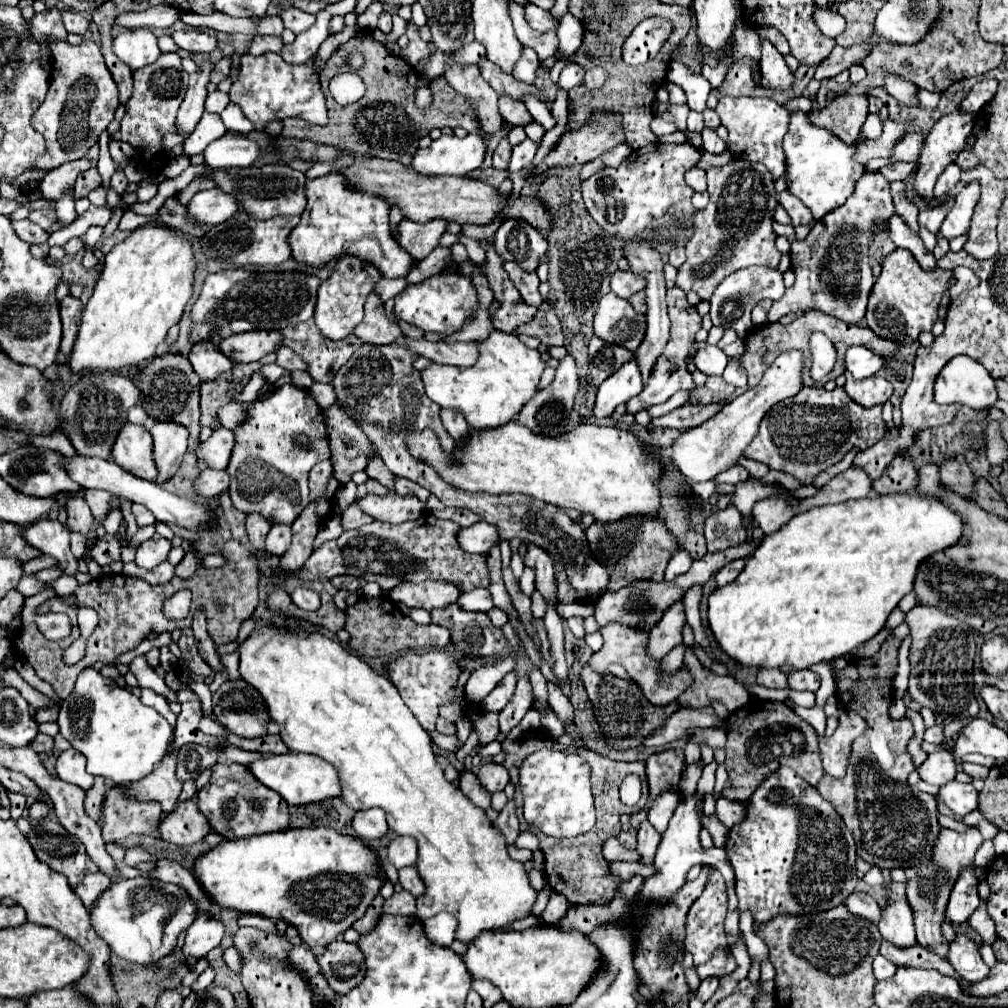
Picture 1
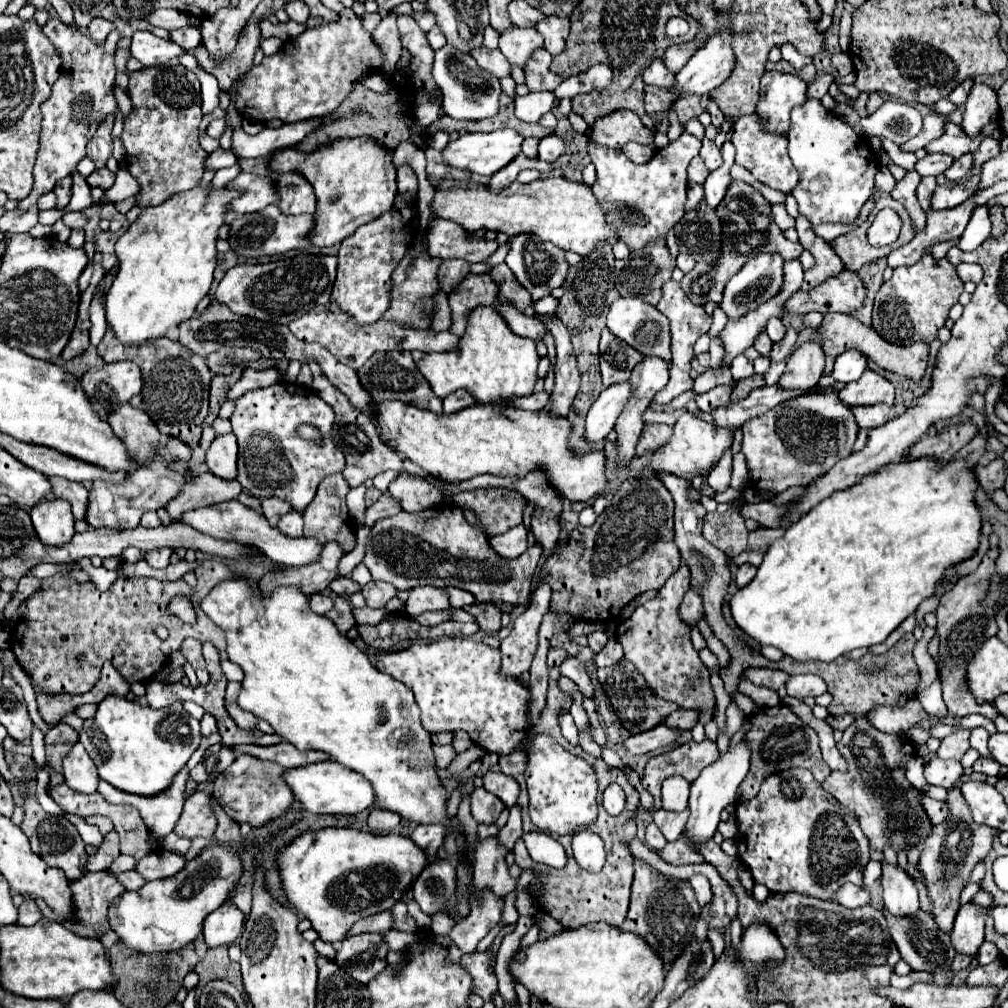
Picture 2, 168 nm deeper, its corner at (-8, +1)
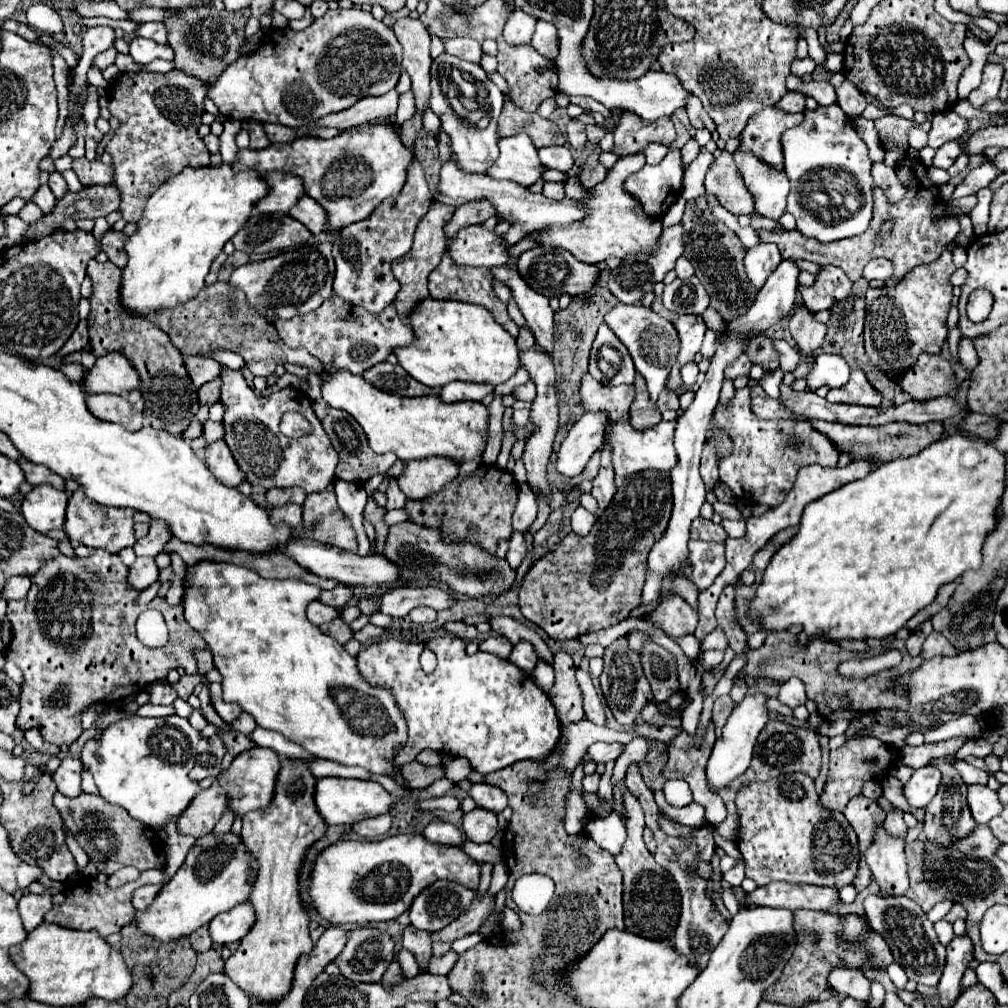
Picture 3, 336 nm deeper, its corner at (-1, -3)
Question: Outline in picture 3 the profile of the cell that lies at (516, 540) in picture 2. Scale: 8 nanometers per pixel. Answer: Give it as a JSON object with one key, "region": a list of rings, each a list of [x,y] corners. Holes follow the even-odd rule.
{"region":[[[514,531],[512,537],[510,537],[510,547],[508,547],[508,553],[506,553],[506,559],[508,563],[518,569],[518,565],[522,563],[524,555],[526,555],[528,547],[526,547],[526,541],[524,541],[524,535],[520,531]]]}

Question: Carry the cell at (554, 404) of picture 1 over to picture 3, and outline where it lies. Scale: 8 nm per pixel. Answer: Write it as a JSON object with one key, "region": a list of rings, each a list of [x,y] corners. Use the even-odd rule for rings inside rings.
{"region":[[[502,265],[502,267],[492,267],[490,271],[498,281],[502,281],[510,287],[528,327],[532,329],[532,333],[536,337],[536,343],[550,353],[554,349],[556,325],[554,325],[554,311],[548,303],[548,299],[538,295],[534,289],[530,289],[518,275],[516,267]]]}

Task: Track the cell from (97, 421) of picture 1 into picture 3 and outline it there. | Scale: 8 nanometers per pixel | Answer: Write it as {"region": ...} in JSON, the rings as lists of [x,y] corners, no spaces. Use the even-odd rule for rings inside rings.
{"region":[[[108,353],[100,357],[92,369],[86,371],[80,385],[90,395],[94,393],[128,395],[132,389],[138,389],[140,379],[134,367],[128,361],[124,361],[122,353]]]}

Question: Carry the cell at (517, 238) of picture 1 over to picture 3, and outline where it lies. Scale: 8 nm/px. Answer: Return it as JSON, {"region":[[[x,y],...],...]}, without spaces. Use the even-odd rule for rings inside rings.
{"region":[[[534,247],[528,249],[520,255],[518,259],[518,273],[520,277],[524,277],[524,281],[540,295],[552,299],[552,297],[560,297],[562,293],[568,293],[572,297],[576,297],[578,293],[588,291],[598,275],[598,269],[594,265],[582,263],[578,261],[574,255],[570,255],[564,249],[556,249],[556,247]]]}

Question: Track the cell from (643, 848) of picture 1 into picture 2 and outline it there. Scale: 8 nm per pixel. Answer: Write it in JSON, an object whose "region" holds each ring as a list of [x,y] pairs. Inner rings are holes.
{"region":[[[659,809],[653,813],[653,819],[655,819],[655,825],[661,829],[661,833],[665,835],[667,841],[677,841],[685,829],[687,819],[689,819],[689,809],[685,809],[681,813]]]}

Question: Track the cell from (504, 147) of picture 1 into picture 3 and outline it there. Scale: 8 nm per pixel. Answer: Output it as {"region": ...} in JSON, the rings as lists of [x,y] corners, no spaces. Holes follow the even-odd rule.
{"region":[[[468,201],[468,205],[456,207],[456,211],[454,211],[452,219],[448,221],[448,225],[444,227],[444,231],[448,237],[454,237],[462,227],[482,223],[488,217],[492,217],[494,213],[496,213],[496,209],[492,209],[492,201]]]}

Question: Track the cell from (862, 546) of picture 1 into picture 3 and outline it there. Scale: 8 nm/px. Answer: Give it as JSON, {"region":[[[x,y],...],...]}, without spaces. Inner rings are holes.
{"region":[[[954,433],[954,435],[942,437],[940,441],[928,445],[928,449],[922,449],[918,455],[882,463],[872,473],[868,473],[864,479],[842,485],[840,489],[836,489],[836,493],[828,493],[820,501],[808,503],[804,513],[802,513],[798,533],[774,553],[772,561],[768,563],[768,569],[762,575],[762,581],[756,587],[756,595],[748,601],[750,621],[756,621],[760,625],[760,629],[764,629],[768,633],[770,631],[786,631],[792,625],[802,627],[802,631],[798,633],[798,647],[806,647],[808,641],[814,637],[838,643],[844,639],[868,641],[868,639],[886,639],[886,637],[894,635],[898,629],[902,629],[906,625],[906,621],[910,617],[914,617],[920,609],[928,607],[934,601],[940,585],[950,583],[956,577],[960,577],[964,571],[978,569],[982,565],[980,549],[982,549],[986,533],[994,531],[994,527],[996,527],[994,511],[996,511],[996,505],[1004,493],[1004,487],[1006,487],[1004,465],[1006,465],[1006,455],[1000,453],[996,447],[992,447],[984,441]]]}

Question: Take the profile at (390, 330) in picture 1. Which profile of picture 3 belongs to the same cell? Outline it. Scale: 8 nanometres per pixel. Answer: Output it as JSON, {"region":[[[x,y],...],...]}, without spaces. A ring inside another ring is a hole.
{"region":[[[434,201],[434,203],[430,205],[428,213],[426,213],[426,215],[418,221],[418,225],[416,225],[412,249],[410,249],[404,257],[400,257],[400,259],[396,259],[396,261],[392,263],[392,273],[394,273],[394,277],[396,277],[398,283],[400,283],[400,291],[398,291],[396,299],[394,299],[394,307],[396,307],[396,311],[398,311],[398,315],[400,315],[402,319],[408,319],[410,313],[430,295],[430,293],[428,293],[428,287],[426,287],[428,275],[430,275],[430,271],[440,263],[442,255],[446,253],[446,243],[448,243],[448,239],[446,239],[446,235],[444,235],[442,229],[444,229],[444,225],[448,223],[448,219],[452,217],[452,213],[454,213],[454,207],[444,205],[442,201]]]}

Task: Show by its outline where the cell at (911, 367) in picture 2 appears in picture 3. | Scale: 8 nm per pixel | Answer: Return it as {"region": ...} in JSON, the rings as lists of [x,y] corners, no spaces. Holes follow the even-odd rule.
{"region":[[[920,353],[912,369],[906,369],[902,375],[894,377],[892,381],[900,385],[912,399],[918,401],[956,393],[950,361],[930,353]]]}

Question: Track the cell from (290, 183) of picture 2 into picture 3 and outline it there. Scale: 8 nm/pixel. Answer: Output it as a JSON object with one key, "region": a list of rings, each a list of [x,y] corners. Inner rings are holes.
{"region":[[[308,195],[300,197],[300,201],[288,211],[290,217],[296,217],[296,221],[304,223],[312,235],[318,235],[324,231],[324,221],[326,221],[326,211]]]}

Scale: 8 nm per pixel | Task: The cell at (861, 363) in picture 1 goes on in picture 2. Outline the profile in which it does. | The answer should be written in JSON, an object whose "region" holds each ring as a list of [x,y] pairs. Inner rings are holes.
{"region":[[[851,349],[851,351],[847,351],[847,353],[841,353],[841,355],[835,359],[831,377],[833,377],[835,381],[851,383],[851,381],[857,381],[865,369],[867,369],[867,357],[865,357],[863,353],[859,353],[859,351]]]}

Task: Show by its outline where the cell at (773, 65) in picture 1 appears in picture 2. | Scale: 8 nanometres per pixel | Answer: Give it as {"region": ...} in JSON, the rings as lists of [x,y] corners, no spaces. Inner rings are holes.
{"region":[[[777,71],[765,73],[761,79],[761,99],[755,115],[767,133],[785,135],[791,127],[789,113],[793,107],[803,105],[807,83],[795,75],[783,75]]]}

